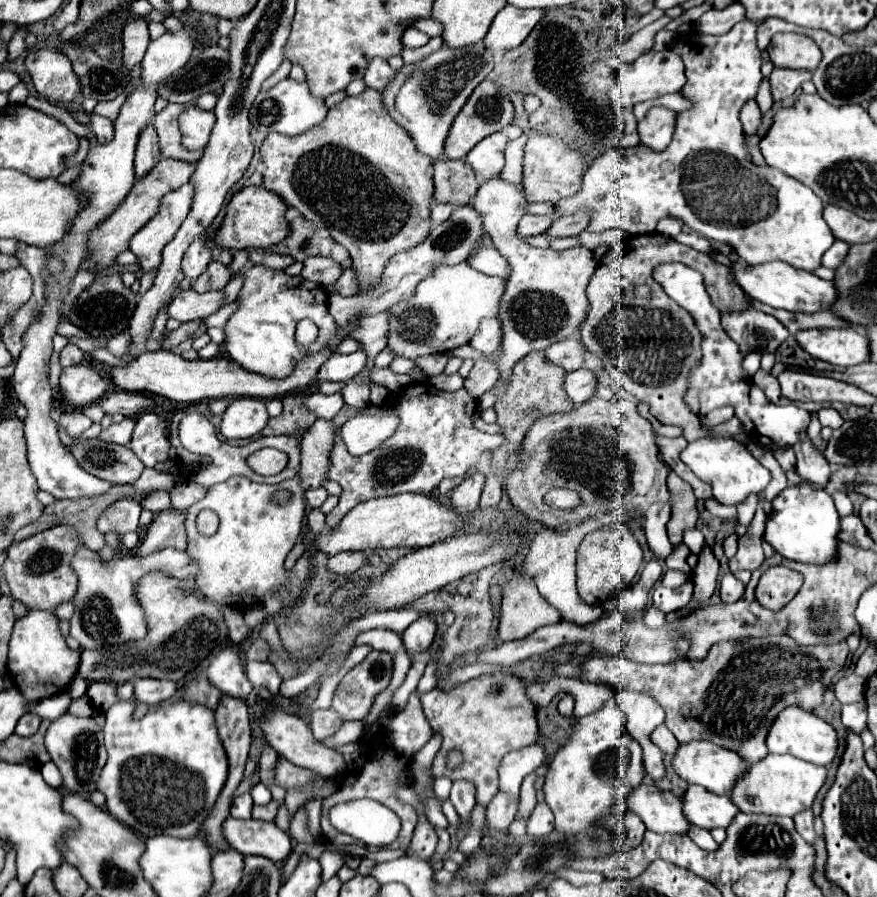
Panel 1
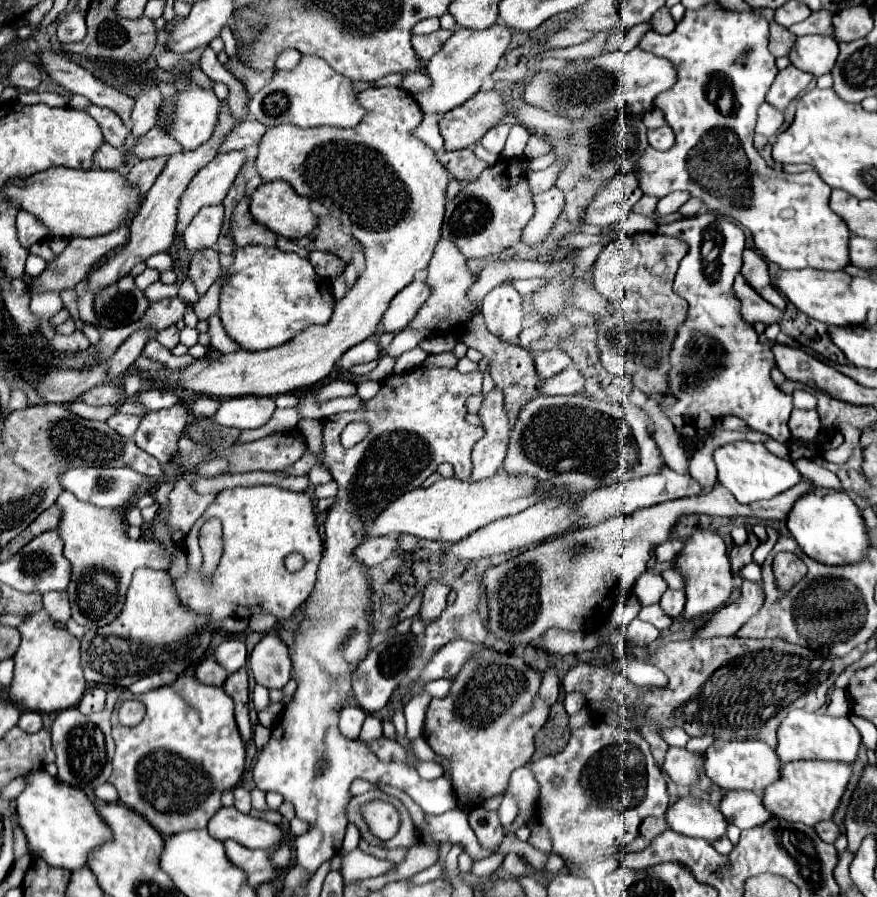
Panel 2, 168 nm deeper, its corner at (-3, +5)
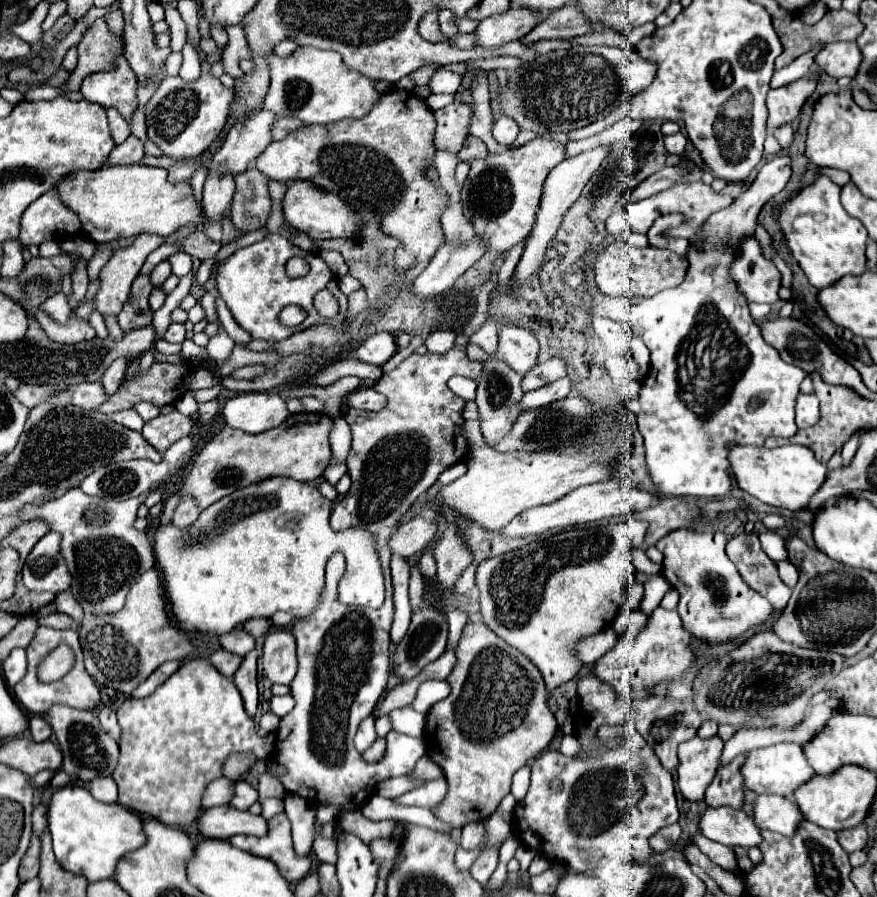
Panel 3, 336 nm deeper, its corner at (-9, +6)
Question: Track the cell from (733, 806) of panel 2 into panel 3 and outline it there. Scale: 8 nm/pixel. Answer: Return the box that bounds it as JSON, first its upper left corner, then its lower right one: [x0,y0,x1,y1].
[755,795,803,837]

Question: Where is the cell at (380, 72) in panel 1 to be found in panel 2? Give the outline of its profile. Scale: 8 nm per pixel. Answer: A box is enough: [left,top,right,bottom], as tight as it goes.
[399,72,429,92]

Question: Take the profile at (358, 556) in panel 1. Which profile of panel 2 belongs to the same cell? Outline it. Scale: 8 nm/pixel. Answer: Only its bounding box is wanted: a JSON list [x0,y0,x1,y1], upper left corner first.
[355,536,397,566]

